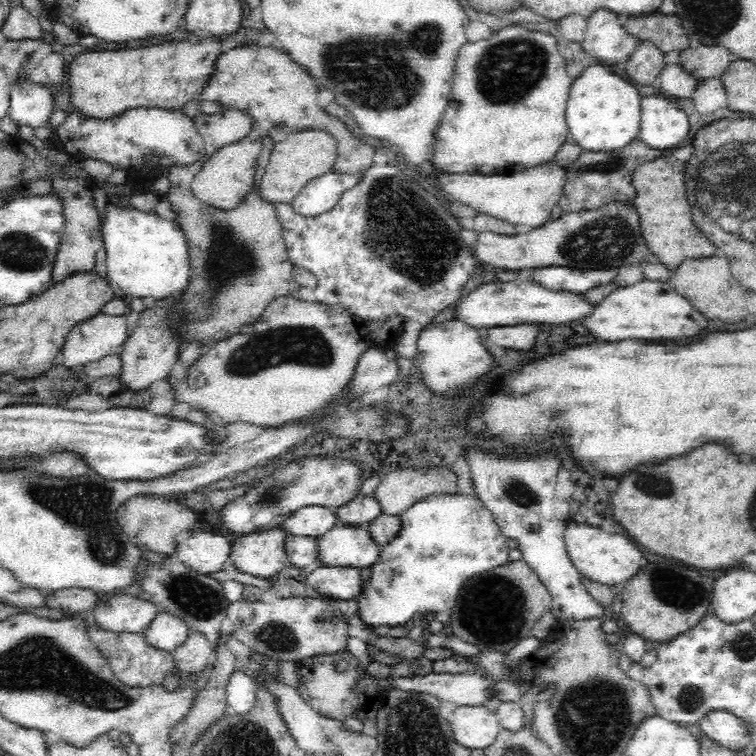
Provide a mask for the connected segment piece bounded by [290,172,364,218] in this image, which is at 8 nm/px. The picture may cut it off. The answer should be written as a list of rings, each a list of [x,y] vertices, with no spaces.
[[[328,172],[316,176],[291,200],[292,208],[306,218],[328,212],[338,202],[339,196],[351,189],[363,174]]]

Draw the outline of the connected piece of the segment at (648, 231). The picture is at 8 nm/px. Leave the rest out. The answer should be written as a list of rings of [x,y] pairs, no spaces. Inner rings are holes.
[[[656,158],[646,162],[631,174],[631,185],[635,188],[634,208],[639,216],[642,236],[651,254],[656,254],[659,262],[671,272],[688,258],[710,258],[719,253],[714,243],[693,222],[693,213],[686,200],[685,163],[678,159]]]

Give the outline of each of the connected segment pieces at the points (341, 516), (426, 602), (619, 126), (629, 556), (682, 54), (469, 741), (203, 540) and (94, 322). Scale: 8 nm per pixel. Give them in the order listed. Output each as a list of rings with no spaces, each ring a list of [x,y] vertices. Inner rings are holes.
[[[368,490],[334,510],[337,520],[348,526],[367,526],[381,515],[381,506]]]
[[[432,494],[428,498],[422,498],[415,502],[406,512],[403,512],[400,516],[401,527],[398,534],[394,537],[392,542],[385,544],[381,547],[381,553],[377,558],[377,561],[370,567],[370,578],[362,583],[361,593],[357,596],[357,610],[360,613],[360,620],[362,623],[366,624],[369,628],[374,628],[376,626],[389,626],[389,628],[394,628],[394,626],[404,626],[409,620],[414,619],[420,623],[420,620],[434,620],[430,616],[432,610],[450,610],[454,606],[458,596],[458,590],[460,590],[461,585],[472,578],[475,574],[486,572],[486,570],[498,568],[508,562],[508,544],[507,538],[501,533],[500,527],[496,524],[493,514],[486,508],[486,505],[477,497],[472,498],[471,496],[466,496],[464,494]]]
[[[596,64],[584,68],[570,87],[565,119],[574,142],[590,152],[610,152],[630,144],[639,132],[641,117],[640,93],[624,82],[622,77],[610,74],[604,66]]]
[[[571,520],[564,535],[565,547],[572,564],[592,582],[615,588],[615,585],[625,585],[640,569],[642,553],[628,537],[620,533],[606,534],[600,528],[592,528],[588,523],[576,523]]]
[[[699,45],[679,52],[679,65],[700,81],[720,77],[734,59],[734,55],[722,46]]]
[[[484,705],[459,706],[452,713],[449,726],[456,742],[471,750],[482,750],[494,744],[502,730],[495,711]]]
[[[202,531],[177,545],[175,551],[188,568],[209,575],[222,570],[231,553],[231,541],[225,533]]]
[[[100,313],[76,324],[70,335],[67,336],[66,343],[61,351],[64,355],[63,366],[71,370],[73,366],[86,365],[87,363],[104,359],[111,354],[120,355],[123,352],[123,345],[129,338],[131,320],[132,316],[129,314],[108,316]]]

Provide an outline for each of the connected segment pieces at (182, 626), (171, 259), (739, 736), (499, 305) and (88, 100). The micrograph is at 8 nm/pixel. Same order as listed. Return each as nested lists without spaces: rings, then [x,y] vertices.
[[[164,611],[150,622],[144,635],[150,646],[172,653],[186,640],[189,631],[184,621]]]
[[[117,197],[108,198],[105,221],[101,229],[103,247],[106,251],[107,280],[116,284],[125,292],[127,299],[146,298],[152,296],[156,299],[165,299],[182,294],[189,283],[189,246],[176,222],[159,217],[156,212],[142,212],[132,207],[121,208],[117,206]]]
[[[727,710],[709,712],[699,720],[695,729],[732,751],[742,750],[751,742],[746,723]]]
[[[523,281],[517,284],[510,282],[490,282],[478,285],[472,292],[465,294],[455,304],[455,317],[453,320],[465,322],[468,326],[478,329],[490,329],[492,327],[513,327],[516,325],[536,322],[548,322],[548,324],[568,324],[585,320],[586,314],[594,306],[586,302],[577,291],[546,290],[544,286],[538,286],[537,282]]]
[[[208,40],[200,44],[186,41],[170,41],[170,44],[151,45],[150,48],[128,48],[128,50],[110,50],[110,52],[81,52],[68,65],[68,92],[70,102],[76,111],[81,111],[90,118],[108,119],[122,114],[124,110],[138,107],[161,107],[181,109],[187,102],[198,99],[199,94],[208,84],[209,76],[214,72],[214,65],[219,57],[220,42]]]

